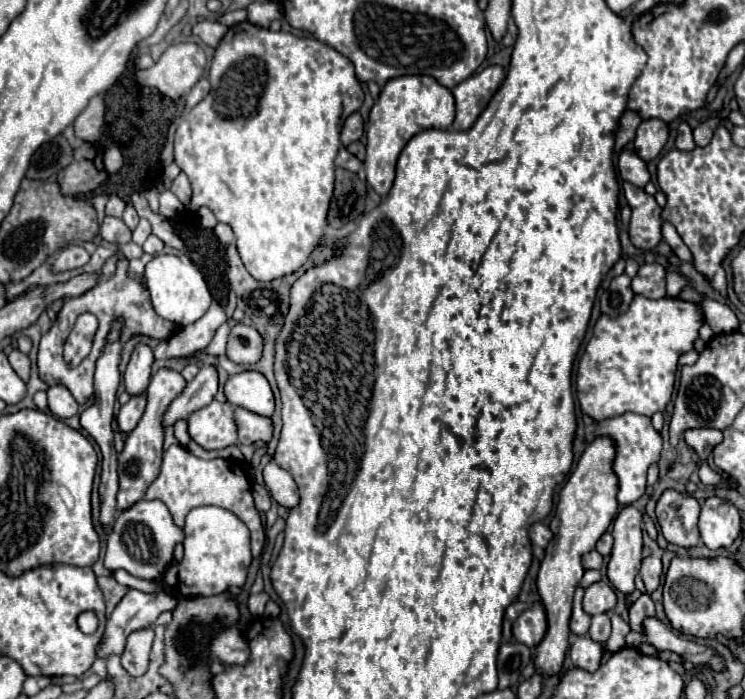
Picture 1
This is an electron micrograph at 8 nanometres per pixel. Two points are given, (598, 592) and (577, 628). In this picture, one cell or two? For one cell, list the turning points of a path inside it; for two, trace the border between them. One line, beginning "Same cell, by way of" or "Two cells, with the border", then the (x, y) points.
Two cells, with the border (584, 588), (584, 597), (582, 600), (583, 611), (592, 616)

